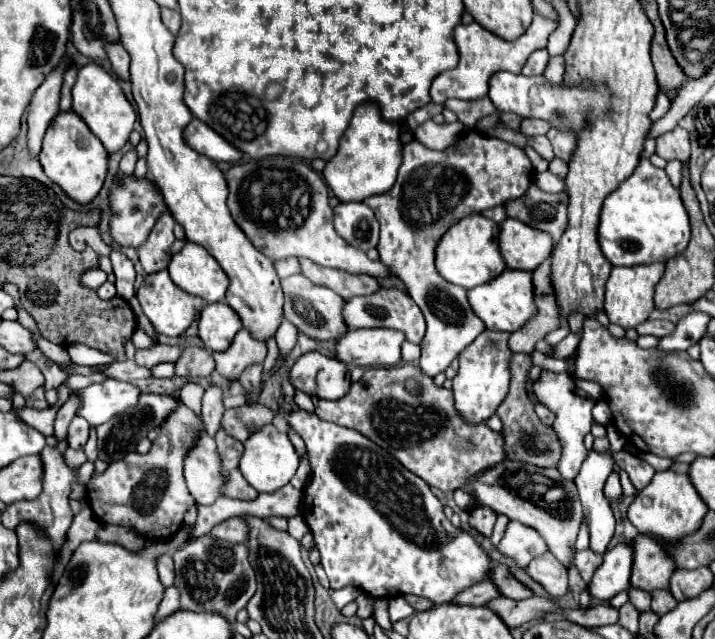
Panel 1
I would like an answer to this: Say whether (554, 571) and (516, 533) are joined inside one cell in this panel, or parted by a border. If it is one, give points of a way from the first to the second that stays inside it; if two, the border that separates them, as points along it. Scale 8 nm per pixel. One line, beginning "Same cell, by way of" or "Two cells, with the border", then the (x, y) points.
Two cells, with the border (526, 568), (532, 562), (532, 559), (535, 559), (537, 556), (540, 556), (541, 554), (544, 554), (546, 551), (548, 551)

